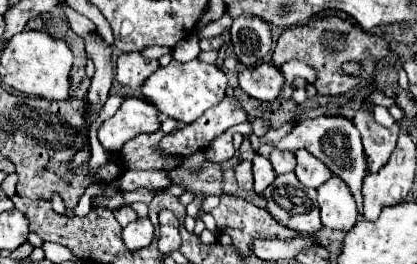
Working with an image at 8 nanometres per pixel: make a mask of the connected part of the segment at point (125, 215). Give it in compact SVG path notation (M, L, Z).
M123 206L123 208L119 208L119 210L113 210L113 216L115 216L115 220L117 220L121 226L127 226L129 222L133 222L133 220L137 218L135 210L129 208L129 206Z

